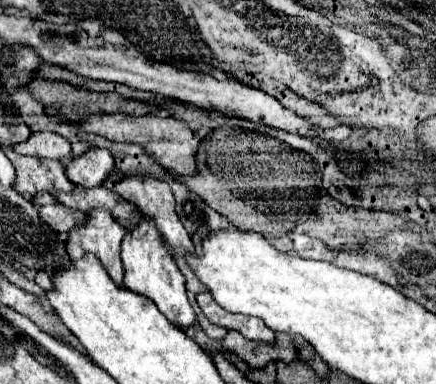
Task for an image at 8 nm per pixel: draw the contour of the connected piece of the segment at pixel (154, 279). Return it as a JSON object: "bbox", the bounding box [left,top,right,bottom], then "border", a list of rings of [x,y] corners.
{"bbox":[121,212,195,328],"border":[[[139,212],[139,214],[141,216],[139,216],[137,226],[133,230],[127,230],[127,234],[123,238],[123,248],[121,248],[121,258],[123,258],[123,266],[125,266],[123,286],[141,296],[147,296],[149,300],[153,300],[157,304],[157,308],[173,324],[187,328],[189,324],[193,324],[195,312],[185,294],[185,278],[183,278],[181,270],[177,268],[159,230],[155,230],[155,224],[151,222],[151,218],[143,212]]]}

